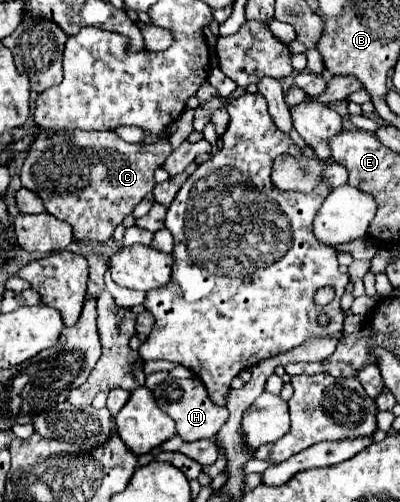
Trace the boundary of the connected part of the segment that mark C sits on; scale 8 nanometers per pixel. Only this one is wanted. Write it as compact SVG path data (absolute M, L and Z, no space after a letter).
M74 129L74 131L52 131L52 133L50 131L40 131L40 135L32 143L32 147L28 149L26 161L24 161L22 171L20 171L20 181L22 181L22 185L26 189L34 191L44 201L44 207L46 207L48 213L52 213L54 217L60 217L62 221L66 221L66 223L72 225L74 239L76 241L82 241L82 243L86 243L86 241L100 241L102 243L102 241L106 241L106 239L112 237L116 225L120 225L124 221L124 217L134 211L134 207L138 205L138 201L144 199L152 191L152 187L156 183L154 181L154 171L156 171L156 167L162 165L162 161L166 161L166 157L170 153L172 153L172 147L170 147L170 141L168 139L162 139L158 143L138 143L138 145L132 145L132 143L126 143L124 139L120 139L114 131L82 131L82 129Z

